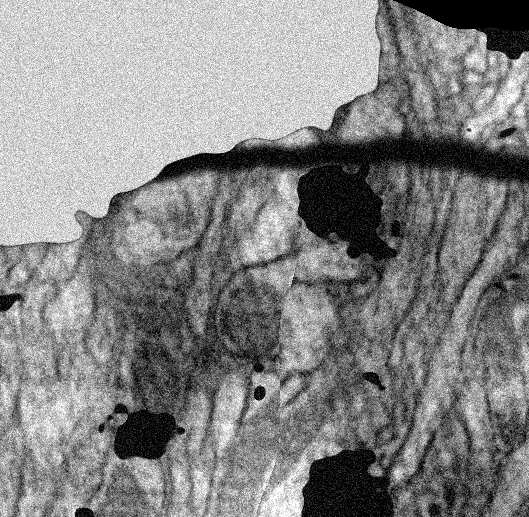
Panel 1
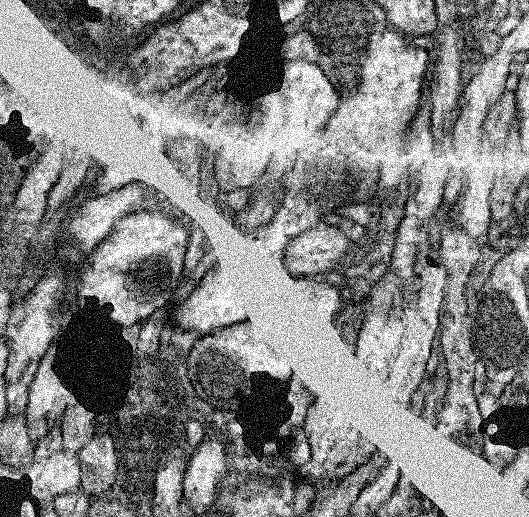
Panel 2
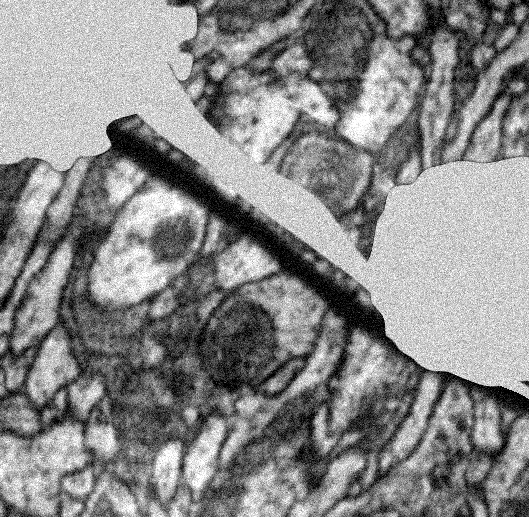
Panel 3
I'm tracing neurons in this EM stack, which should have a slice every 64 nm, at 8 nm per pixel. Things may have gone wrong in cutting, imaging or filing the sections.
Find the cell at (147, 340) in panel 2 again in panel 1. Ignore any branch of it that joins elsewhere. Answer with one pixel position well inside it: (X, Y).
(181, 268)

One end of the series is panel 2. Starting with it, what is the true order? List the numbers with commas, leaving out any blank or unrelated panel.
2, 3, 1

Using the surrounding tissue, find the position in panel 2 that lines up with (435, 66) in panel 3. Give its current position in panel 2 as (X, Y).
(441, 50)

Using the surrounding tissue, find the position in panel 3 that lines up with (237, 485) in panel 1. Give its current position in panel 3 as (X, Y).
(213, 516)

